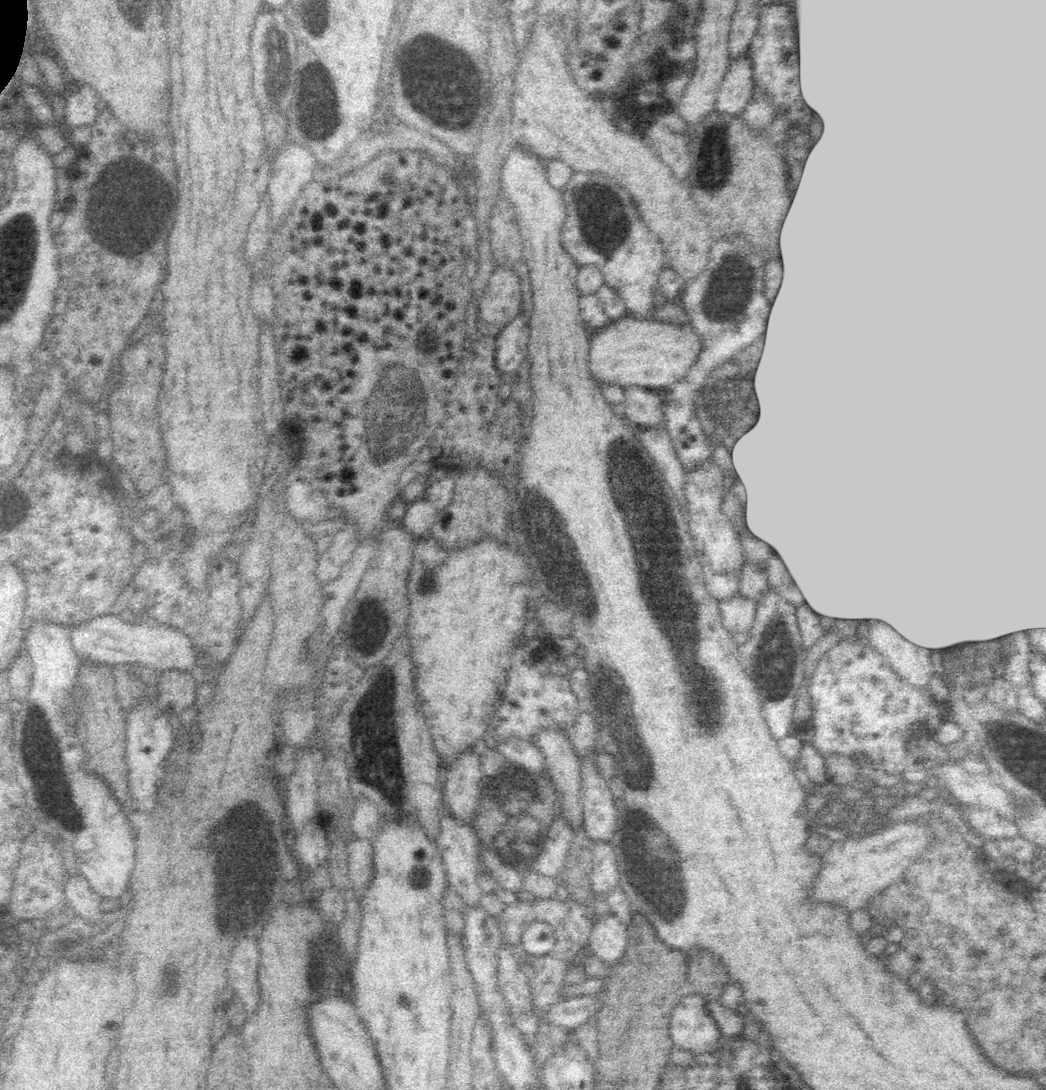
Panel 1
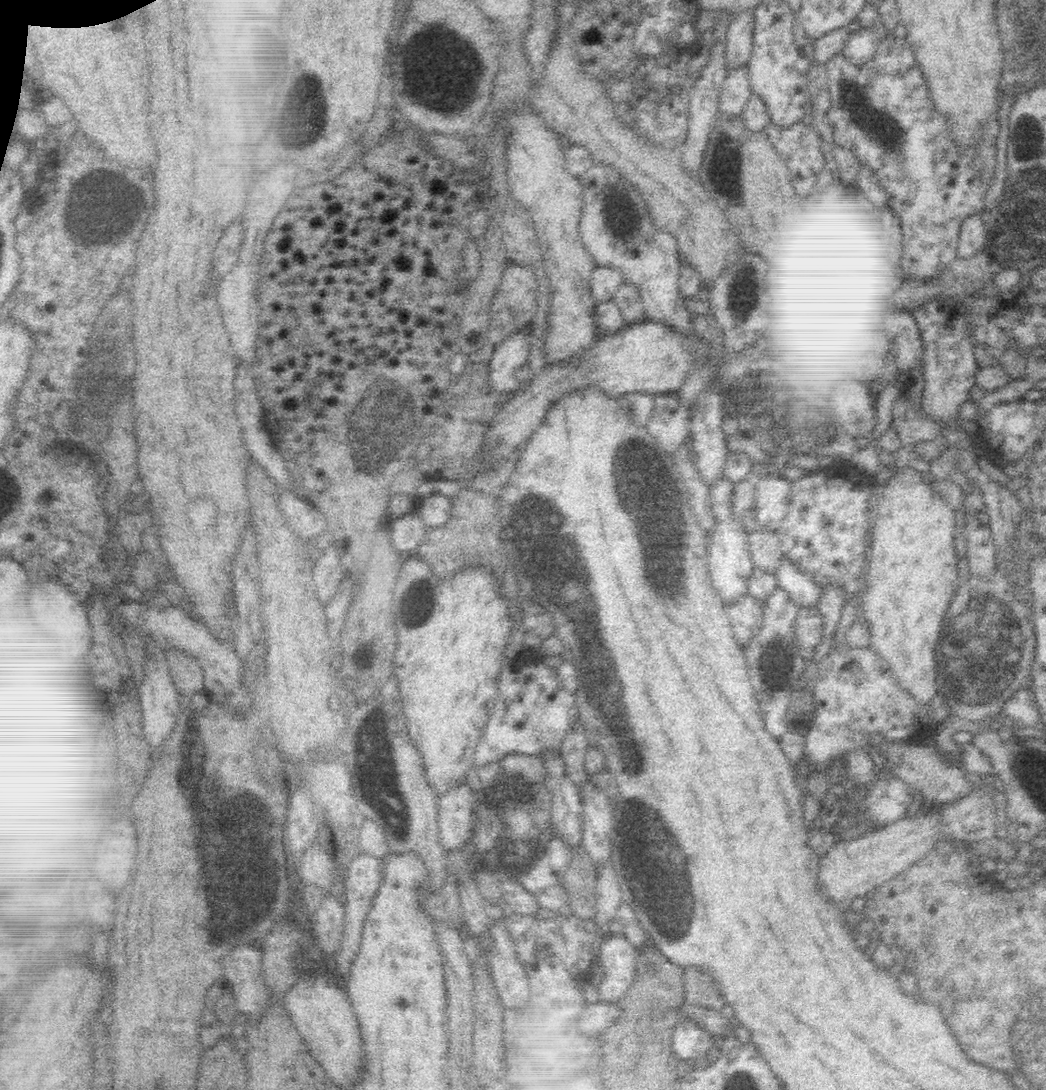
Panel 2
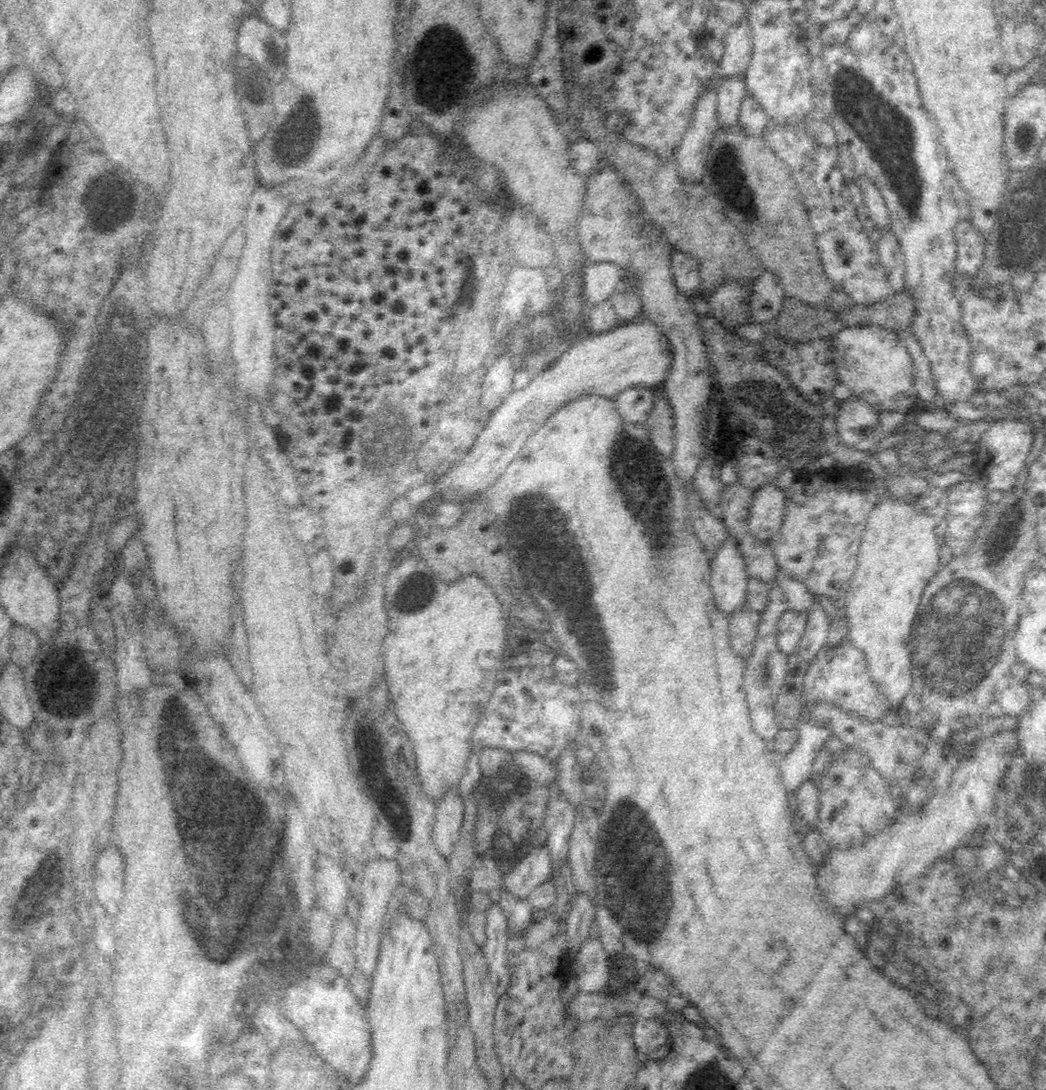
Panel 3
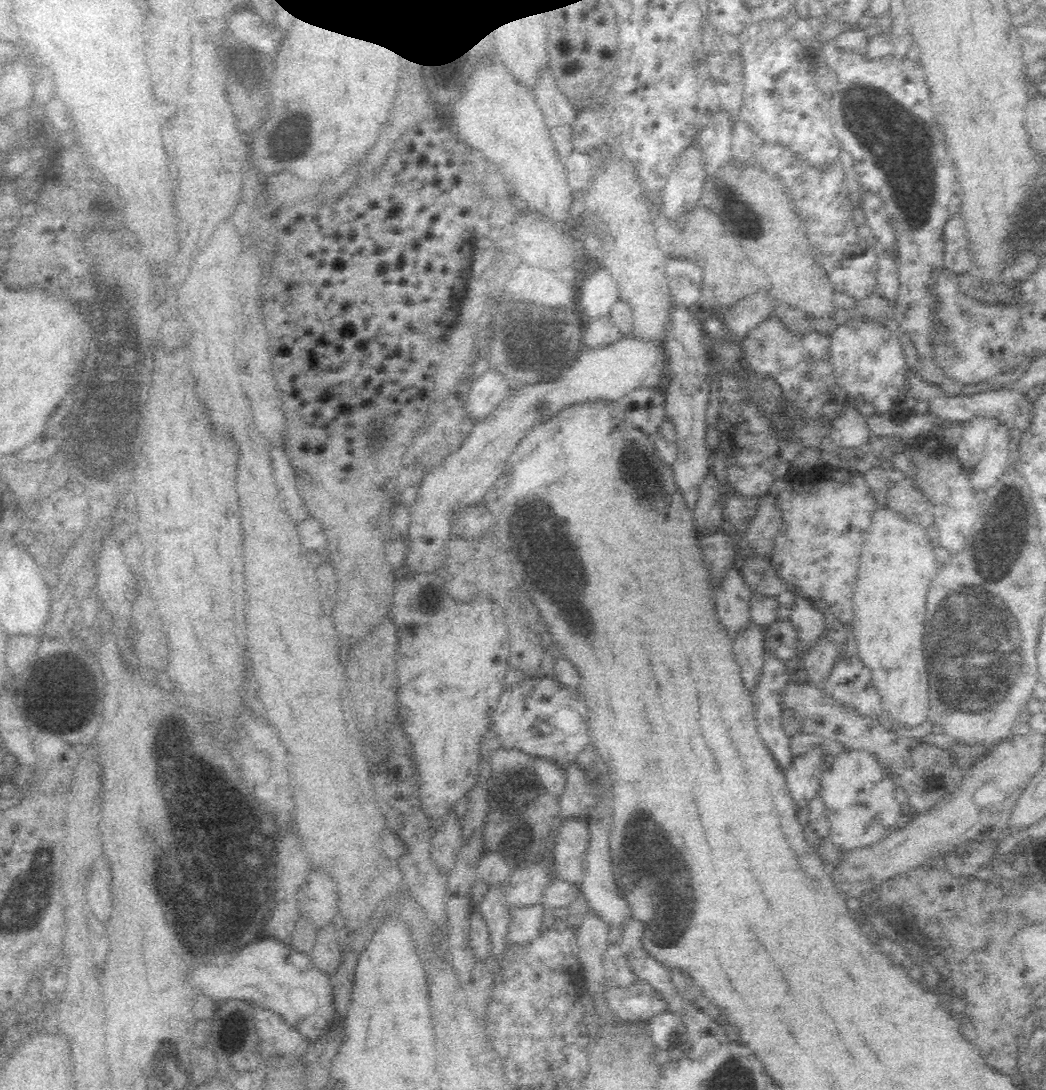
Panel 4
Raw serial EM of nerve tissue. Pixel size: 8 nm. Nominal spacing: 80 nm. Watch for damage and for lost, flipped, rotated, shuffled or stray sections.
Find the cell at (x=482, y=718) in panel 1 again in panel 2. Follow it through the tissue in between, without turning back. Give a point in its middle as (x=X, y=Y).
(x=447, y=654)

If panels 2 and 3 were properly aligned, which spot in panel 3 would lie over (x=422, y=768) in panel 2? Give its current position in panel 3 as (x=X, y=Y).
(x=419, y=752)

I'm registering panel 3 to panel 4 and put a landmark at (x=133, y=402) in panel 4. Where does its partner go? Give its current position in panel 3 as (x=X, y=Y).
(x=130, y=397)

